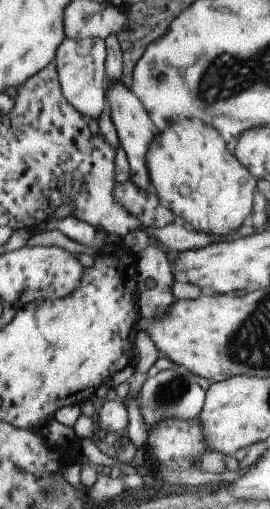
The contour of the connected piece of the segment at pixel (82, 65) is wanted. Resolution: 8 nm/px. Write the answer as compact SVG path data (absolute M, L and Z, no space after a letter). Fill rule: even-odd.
M93 37L91 41L90 52L86 56L81 56L79 50L77 50L79 48L79 42L66 38L64 43L61 44L54 61L58 66L64 95L93 124L103 112L107 112L108 110L108 96L106 93L108 89L108 74L106 71L108 50L106 47L106 39Z

